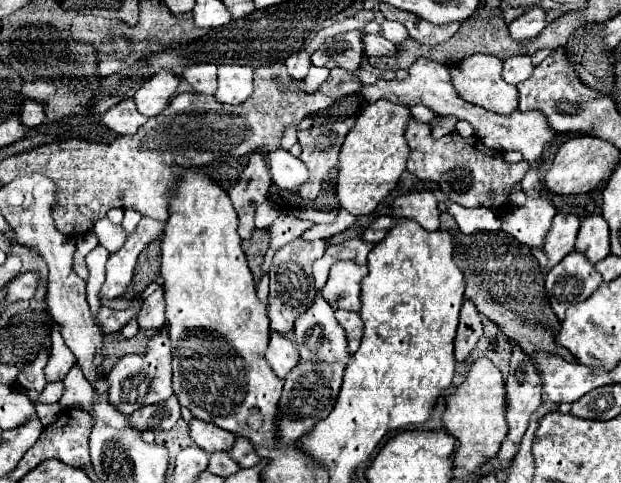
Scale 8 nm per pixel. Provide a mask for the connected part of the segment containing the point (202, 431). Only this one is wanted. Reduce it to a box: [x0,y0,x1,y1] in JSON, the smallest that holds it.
[191,420,235,452]

